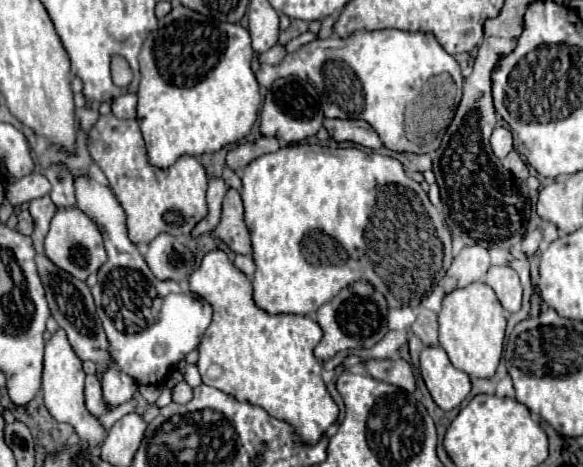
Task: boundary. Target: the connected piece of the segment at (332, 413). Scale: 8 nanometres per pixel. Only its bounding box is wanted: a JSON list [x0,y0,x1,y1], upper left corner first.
[190,250,338,444]

